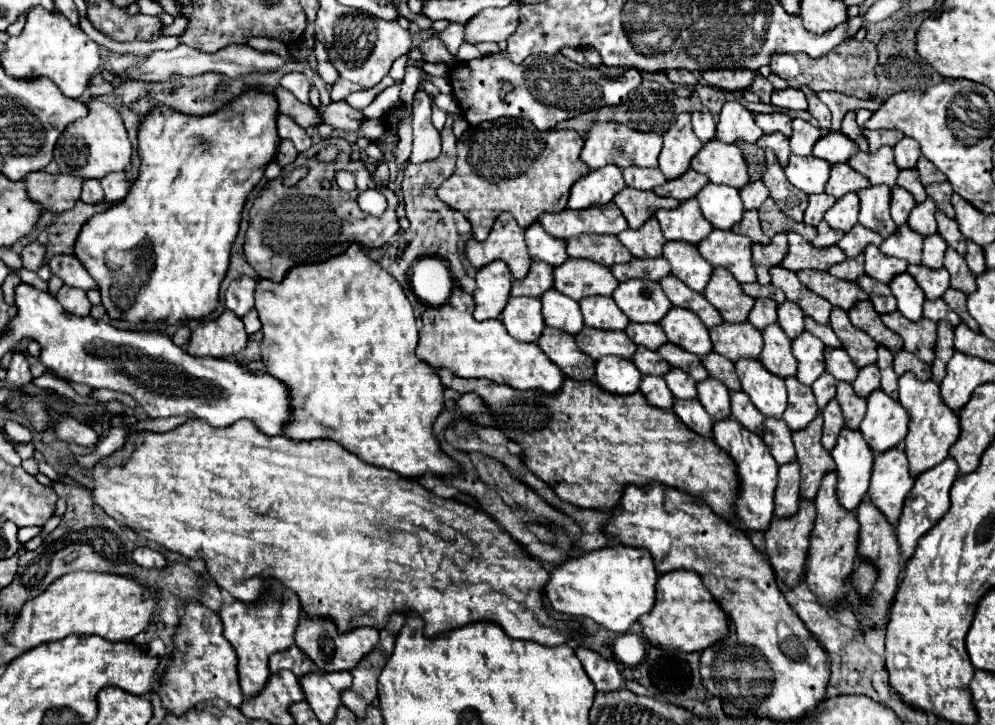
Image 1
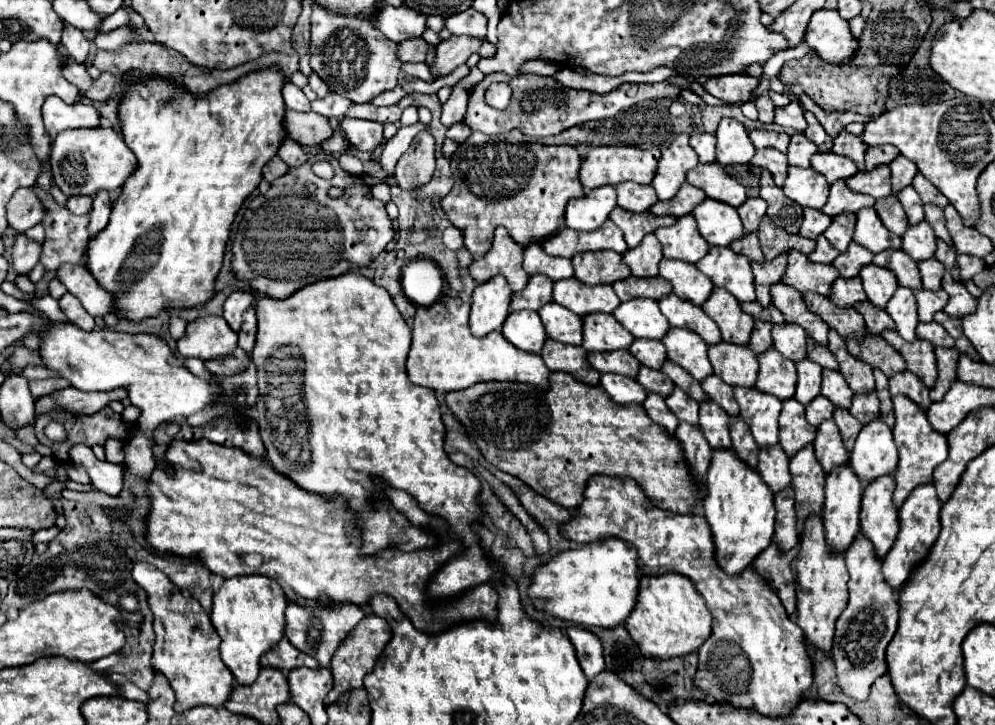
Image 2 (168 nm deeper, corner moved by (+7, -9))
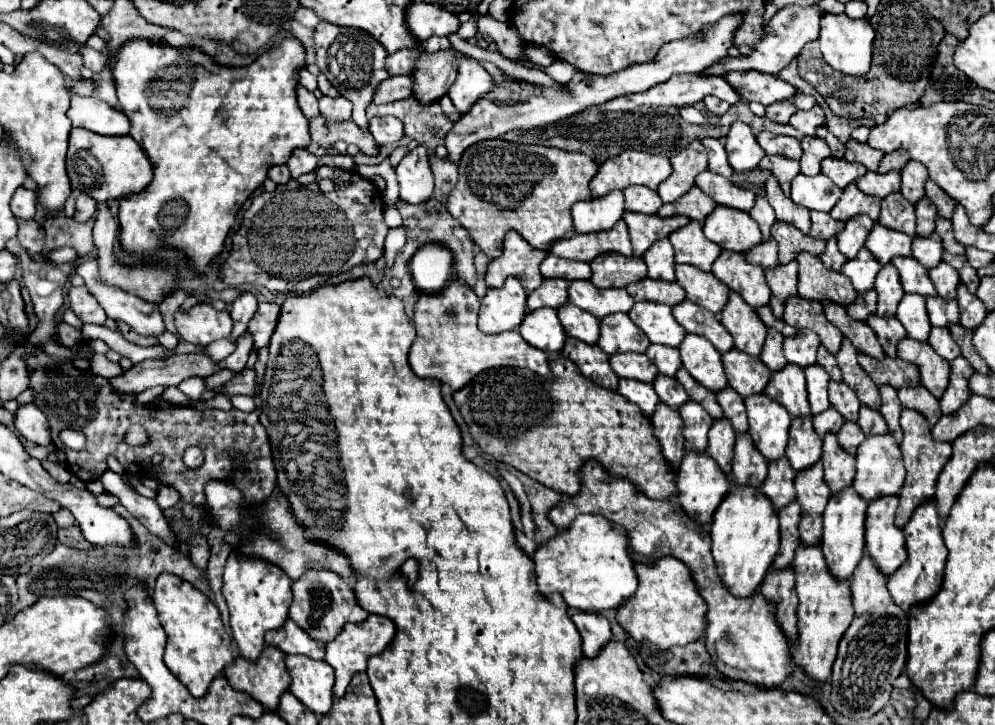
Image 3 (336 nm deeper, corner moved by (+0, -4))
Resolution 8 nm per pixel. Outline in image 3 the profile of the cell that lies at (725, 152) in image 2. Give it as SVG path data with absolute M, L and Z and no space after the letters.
M742 121L732 123L726 135L726 153L734 171L756 169L760 159L766 155L764 149L756 143L752 129Z

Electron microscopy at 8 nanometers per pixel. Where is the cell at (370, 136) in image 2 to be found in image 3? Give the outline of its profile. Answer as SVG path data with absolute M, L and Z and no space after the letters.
M372 117L368 129L378 145L398 143L404 135L404 127L396 117Z

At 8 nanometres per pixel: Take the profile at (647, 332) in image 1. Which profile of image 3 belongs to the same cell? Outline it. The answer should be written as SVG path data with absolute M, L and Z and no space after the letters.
M650 345L646 351L648 359L660 369L660 373L674 377L674 373L680 369L680 353L674 347L664 347L664 345Z

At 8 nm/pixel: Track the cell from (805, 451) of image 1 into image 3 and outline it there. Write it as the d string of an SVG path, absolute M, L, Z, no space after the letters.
M822 463L796 473L796 501L802 505L799 532L801 543L817 545L822 541L823 512L828 503L828 483L824 479Z

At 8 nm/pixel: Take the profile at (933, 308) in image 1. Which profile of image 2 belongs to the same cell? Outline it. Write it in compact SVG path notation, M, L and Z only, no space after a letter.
M919 322L919 326L917 326L917 338L921 338L921 340L927 340L927 342L931 342L933 346L941 346L941 348L953 348L953 344L955 344L955 340L945 332L945 328L941 326L941 324L937 324L937 322L929 322L929 324L923 324L923 322Z

